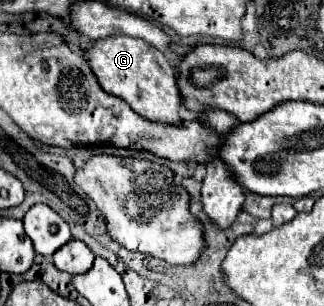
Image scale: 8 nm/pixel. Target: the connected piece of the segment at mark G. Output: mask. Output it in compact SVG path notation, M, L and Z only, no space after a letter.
M118 35L114 39L100 39L86 47L88 61L92 71L96 73L102 89L110 95L122 97L138 115L148 121L160 123L182 123L180 107L184 105L184 97L178 91L176 75L168 59L158 53L154 47L146 45L142 39Z

